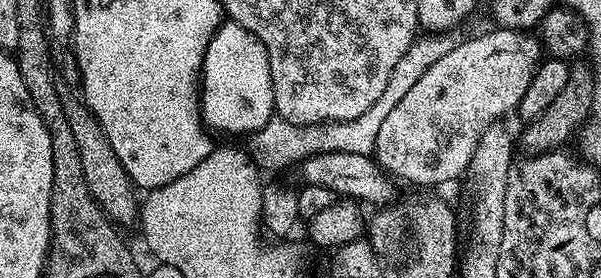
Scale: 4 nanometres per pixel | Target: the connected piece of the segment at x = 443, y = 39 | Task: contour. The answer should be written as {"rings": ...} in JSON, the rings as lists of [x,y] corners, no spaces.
{"rings":[[[452,29],[449,32],[438,33],[423,33],[417,35],[415,40],[412,40],[409,50],[406,50],[405,54],[402,54],[401,61],[394,66],[393,73],[390,74],[389,81],[386,84],[385,90],[382,92],[381,97],[374,102],[373,106],[370,106],[369,110],[366,110],[365,114],[360,114],[354,119],[340,120],[338,123],[324,123],[324,124],[311,124],[310,126],[298,126],[296,123],[286,122],[281,116],[275,115],[270,122],[262,126],[262,130],[258,130],[255,133],[251,133],[246,142],[246,151],[251,159],[256,164],[257,168],[262,172],[276,172],[284,168],[290,167],[292,164],[297,165],[303,163],[310,156],[317,156],[318,153],[356,153],[363,156],[371,155],[375,151],[377,144],[377,136],[379,127],[382,126],[383,119],[390,114],[391,110],[394,110],[397,106],[399,99],[403,97],[418,82],[418,79],[422,78],[422,74],[438,62],[439,58],[443,55],[450,54],[450,51],[461,44],[464,39],[463,33],[457,29]]]}

